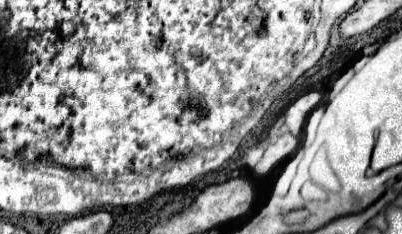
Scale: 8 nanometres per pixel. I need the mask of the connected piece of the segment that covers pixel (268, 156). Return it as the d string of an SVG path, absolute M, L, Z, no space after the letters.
M290 132L282 134L272 146L266 148L264 158L254 166L254 174L256 174L256 176L264 176L264 174L268 174L268 172L272 170L272 166L274 166L276 162L288 158L288 156L298 148L298 144L300 144L298 136L294 136L294 134L290 134Z

